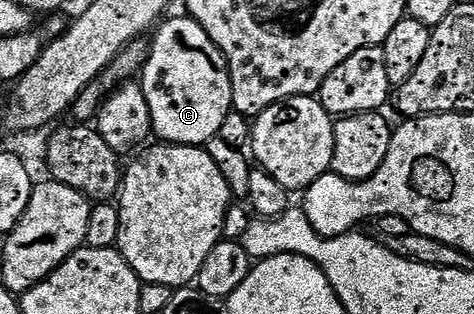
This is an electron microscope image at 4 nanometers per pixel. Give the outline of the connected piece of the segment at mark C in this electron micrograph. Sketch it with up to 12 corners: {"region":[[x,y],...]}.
{"region":[[195,19],[158,24],[141,86],[164,144],[203,147],[233,110]]}

